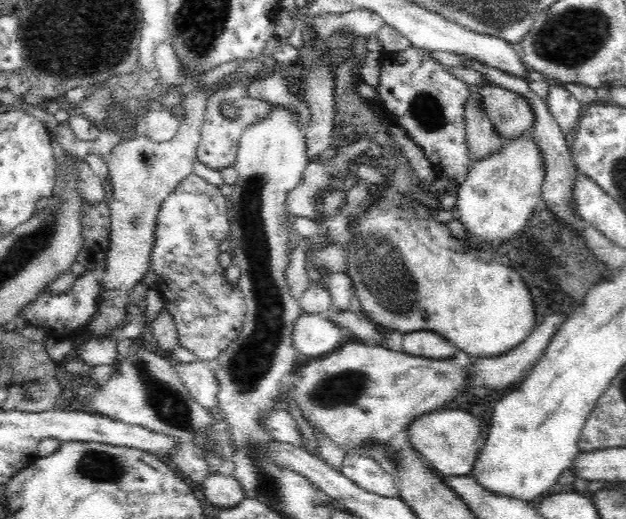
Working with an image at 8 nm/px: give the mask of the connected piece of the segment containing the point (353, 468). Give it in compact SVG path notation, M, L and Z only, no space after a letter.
M358 451L345 453L340 472L357 484L359 488L379 496L399 496L391 474L369 456L361 456Z

